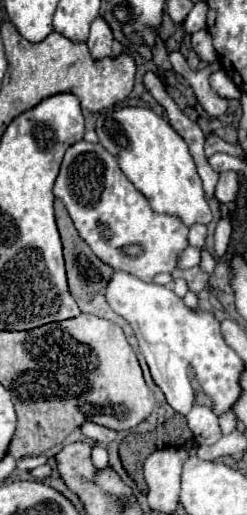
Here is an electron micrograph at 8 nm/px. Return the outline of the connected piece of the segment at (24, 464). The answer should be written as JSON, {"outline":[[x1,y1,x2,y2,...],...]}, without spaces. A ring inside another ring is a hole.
{"outline":[[42,455,37,457,26,457,17,461,17,468,21,470,32,470,47,463,48,458]]}

